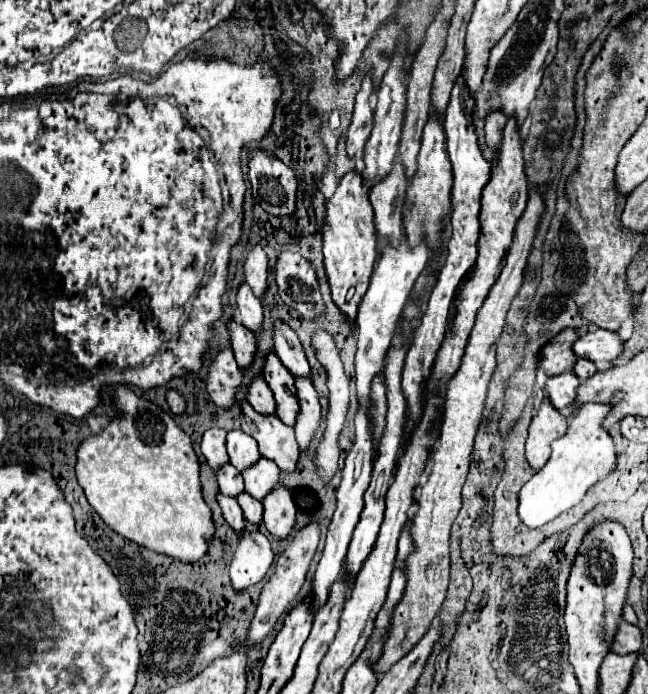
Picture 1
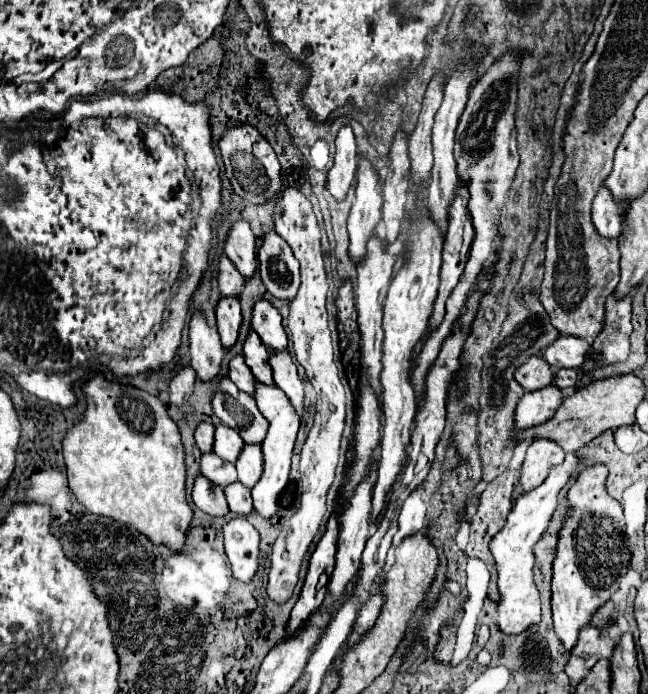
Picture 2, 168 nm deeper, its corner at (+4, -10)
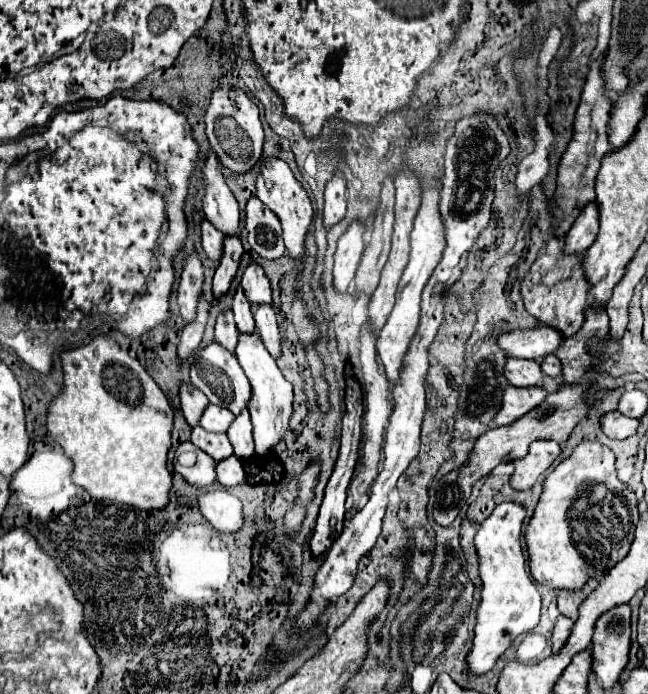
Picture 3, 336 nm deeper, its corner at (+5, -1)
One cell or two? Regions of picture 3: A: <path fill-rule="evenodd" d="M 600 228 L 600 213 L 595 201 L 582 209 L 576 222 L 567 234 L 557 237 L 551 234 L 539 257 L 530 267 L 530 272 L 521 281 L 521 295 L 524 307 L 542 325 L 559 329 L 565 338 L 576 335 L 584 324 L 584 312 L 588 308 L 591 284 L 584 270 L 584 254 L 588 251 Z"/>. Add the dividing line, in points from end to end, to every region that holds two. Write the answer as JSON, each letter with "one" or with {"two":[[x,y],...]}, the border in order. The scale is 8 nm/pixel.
{"A":{"two":[[565,235],[564,248],[570,252],[583,254]]}}

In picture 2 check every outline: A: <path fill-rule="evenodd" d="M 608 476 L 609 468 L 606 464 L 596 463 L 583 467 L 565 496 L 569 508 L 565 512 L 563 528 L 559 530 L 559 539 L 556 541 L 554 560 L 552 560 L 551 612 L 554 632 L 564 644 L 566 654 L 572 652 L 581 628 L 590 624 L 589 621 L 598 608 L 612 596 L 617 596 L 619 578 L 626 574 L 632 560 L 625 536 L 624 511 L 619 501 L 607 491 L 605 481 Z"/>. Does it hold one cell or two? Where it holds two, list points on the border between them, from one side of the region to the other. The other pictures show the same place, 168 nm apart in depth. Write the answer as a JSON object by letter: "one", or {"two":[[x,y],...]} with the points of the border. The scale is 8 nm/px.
{"A":"one"}

